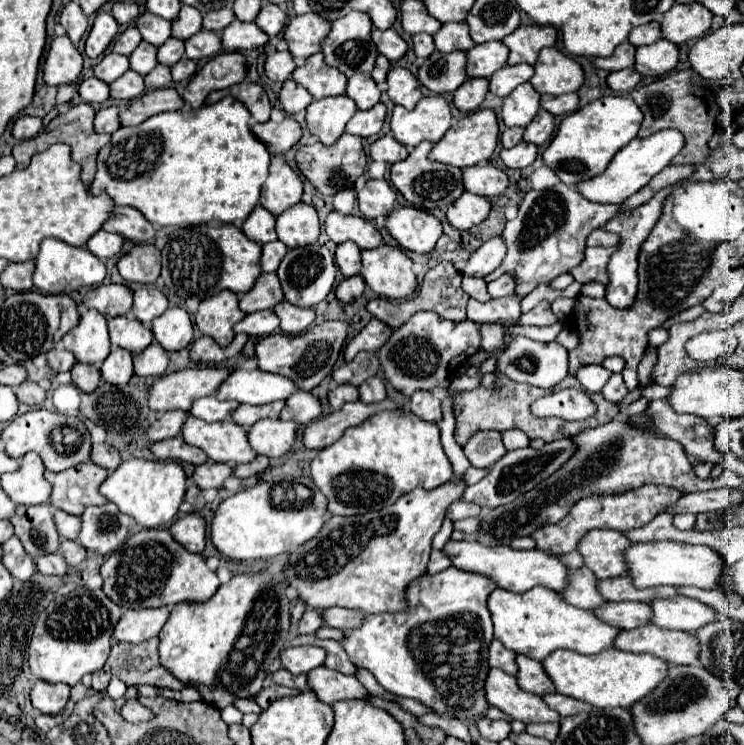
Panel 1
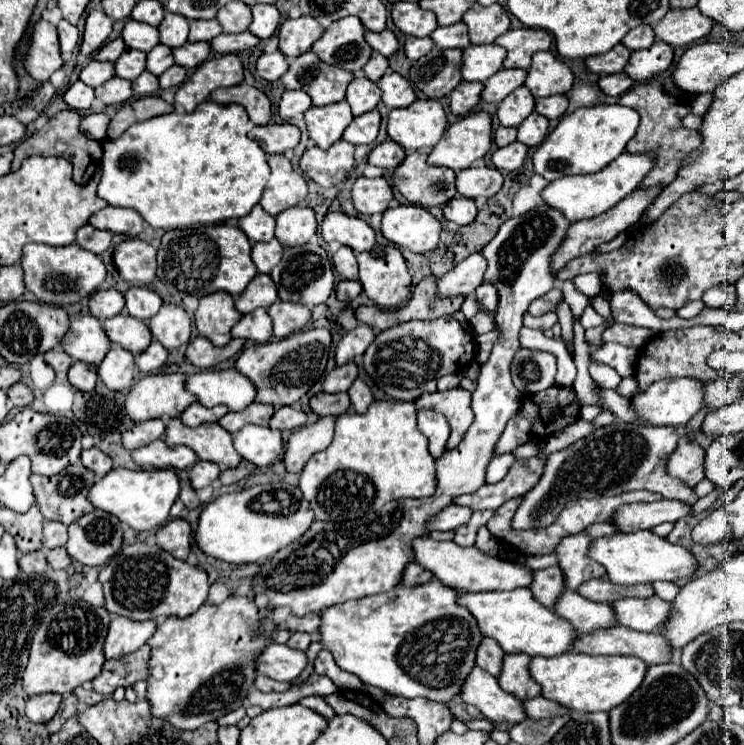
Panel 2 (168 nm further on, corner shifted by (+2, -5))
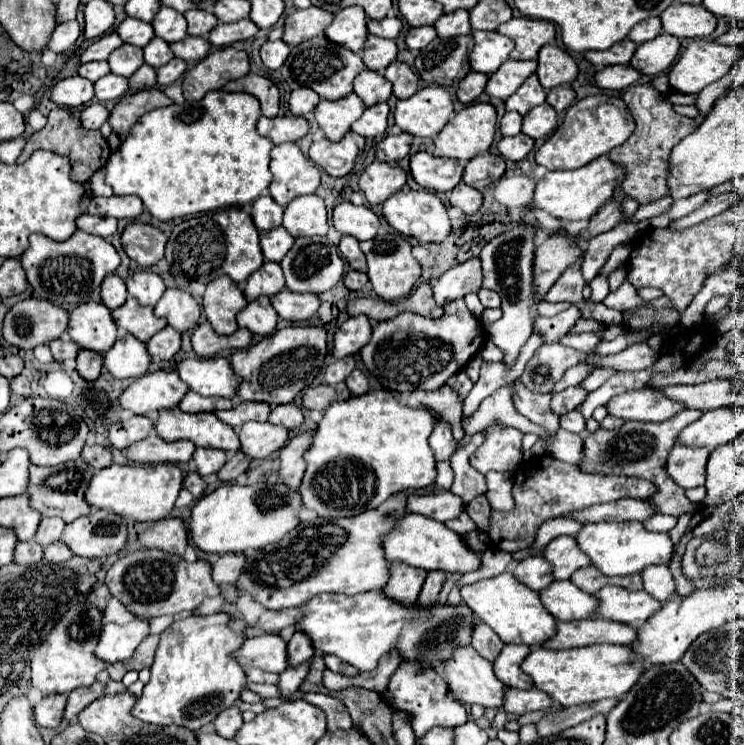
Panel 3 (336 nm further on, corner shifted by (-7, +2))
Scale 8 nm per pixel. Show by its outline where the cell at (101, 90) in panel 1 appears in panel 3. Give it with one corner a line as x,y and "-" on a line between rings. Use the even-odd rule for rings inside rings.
79,74
59,80
51,92
51,100
57,102
59,106
67,106
67,108
89,104
93,100
93,96
95,96
93,82
87,78
81,78

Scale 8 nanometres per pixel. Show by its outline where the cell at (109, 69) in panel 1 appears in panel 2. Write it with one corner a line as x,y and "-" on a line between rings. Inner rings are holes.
90,61
82,71
80,71
80,81
84,81
88,87
98,87
104,81
114,77
114,65
108,61

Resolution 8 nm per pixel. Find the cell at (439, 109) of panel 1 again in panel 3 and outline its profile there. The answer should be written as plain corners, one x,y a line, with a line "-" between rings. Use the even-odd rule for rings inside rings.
427,86
407,100
399,100
395,108
395,124
421,138
435,138
453,116
451,94
441,86

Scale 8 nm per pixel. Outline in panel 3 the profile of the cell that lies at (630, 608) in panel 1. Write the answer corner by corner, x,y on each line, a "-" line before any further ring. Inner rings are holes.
555,580
545,592
541,592
541,602
553,616
557,616
557,620
563,622
587,620
599,604
593,594
581,592
581,588
577,588
571,580

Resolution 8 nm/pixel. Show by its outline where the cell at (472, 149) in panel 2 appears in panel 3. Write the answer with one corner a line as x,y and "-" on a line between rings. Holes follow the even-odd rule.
477,102
465,106
435,138
435,156
469,162
489,150
497,128
497,112
491,104

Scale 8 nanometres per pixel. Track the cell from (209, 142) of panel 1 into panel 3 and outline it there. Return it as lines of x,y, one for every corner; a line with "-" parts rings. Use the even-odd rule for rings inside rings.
223,90
207,92
199,102
171,104
147,112
135,128
131,128
125,142
107,162
105,182
117,196
135,194
143,200
143,206
157,220
173,220
187,214
213,212
227,206
241,206
253,202
267,192
273,176
269,174
269,152
273,142
261,136
255,128
261,116
259,100
251,94
227,94

